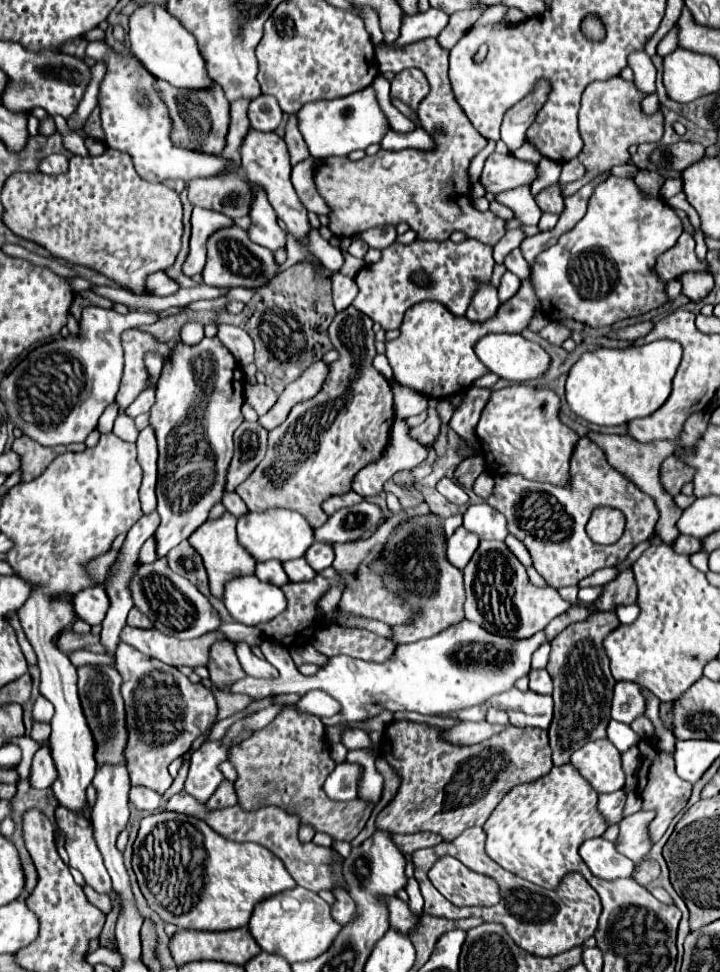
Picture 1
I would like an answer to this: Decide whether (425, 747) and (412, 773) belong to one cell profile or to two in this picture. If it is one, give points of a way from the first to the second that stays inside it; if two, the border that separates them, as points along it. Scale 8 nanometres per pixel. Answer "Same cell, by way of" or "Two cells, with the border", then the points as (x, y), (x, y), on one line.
Same cell, by way of (430, 753), (423, 760)

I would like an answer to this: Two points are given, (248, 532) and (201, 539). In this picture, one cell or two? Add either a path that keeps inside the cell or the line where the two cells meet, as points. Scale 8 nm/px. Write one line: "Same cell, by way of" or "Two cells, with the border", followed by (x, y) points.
Two cells, with the border (238, 518), (236, 524), (236, 532), (238, 535), (239, 543), (258, 562)

